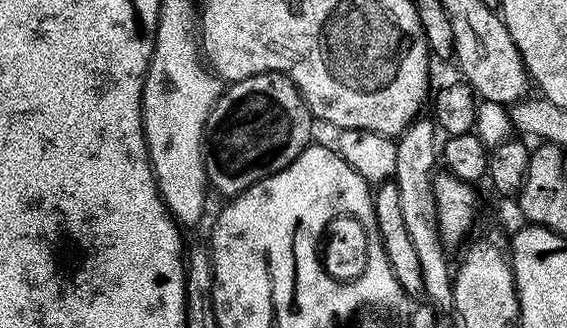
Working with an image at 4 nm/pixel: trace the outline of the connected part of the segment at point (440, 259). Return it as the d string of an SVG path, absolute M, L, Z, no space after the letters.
M417 119L408 126L406 132L401 133L396 141L398 151L398 163L394 174L394 182L398 189L398 197L401 200L402 216L406 223L406 232L410 235L410 241L414 245L415 254L418 255L418 263L421 265L421 280L423 281L423 292L428 292L428 297L432 301L437 301L440 305L447 306L452 299L452 278L450 265L448 269L448 257L444 254L445 244L442 242L439 229L436 227L436 197L432 194L434 184L434 172L436 161L438 165L438 141L436 145L436 133L438 129L431 120Z

